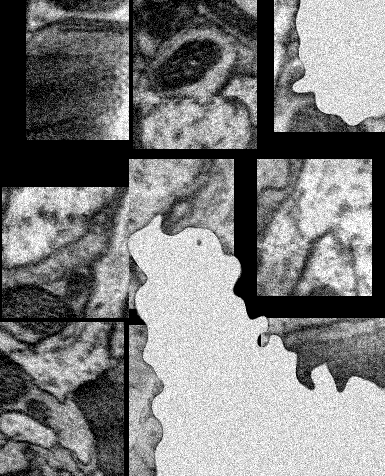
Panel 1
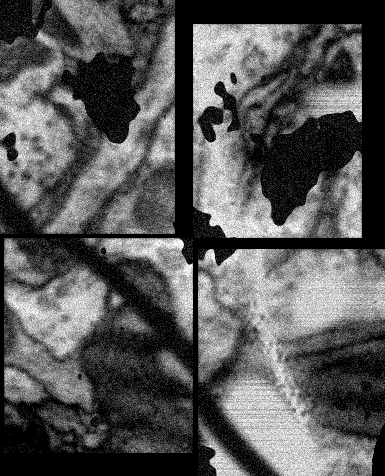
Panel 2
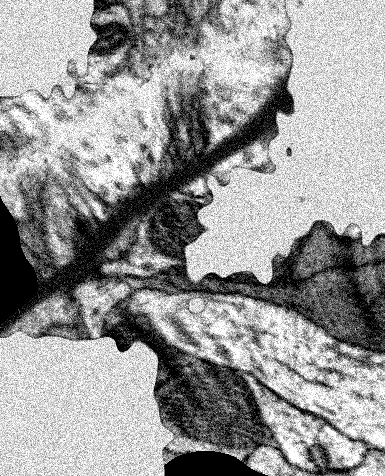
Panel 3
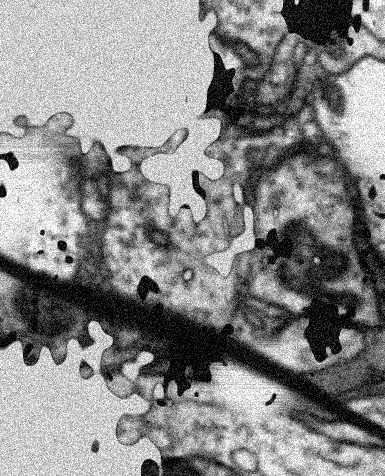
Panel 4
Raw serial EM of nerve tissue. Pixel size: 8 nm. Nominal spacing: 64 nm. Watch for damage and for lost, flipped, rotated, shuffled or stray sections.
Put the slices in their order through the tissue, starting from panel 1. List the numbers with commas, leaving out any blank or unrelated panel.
1, 2, 3, 4

